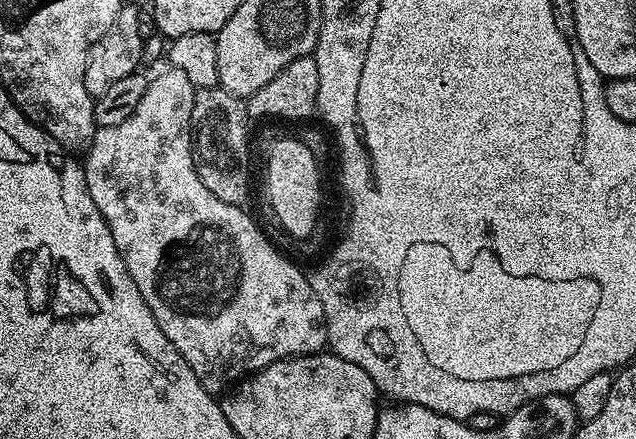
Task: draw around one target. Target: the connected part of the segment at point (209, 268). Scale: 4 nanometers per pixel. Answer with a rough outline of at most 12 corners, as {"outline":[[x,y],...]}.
{"outline":[[180,69],[85,180],[211,393],[324,352],[323,301],[203,185]]}

